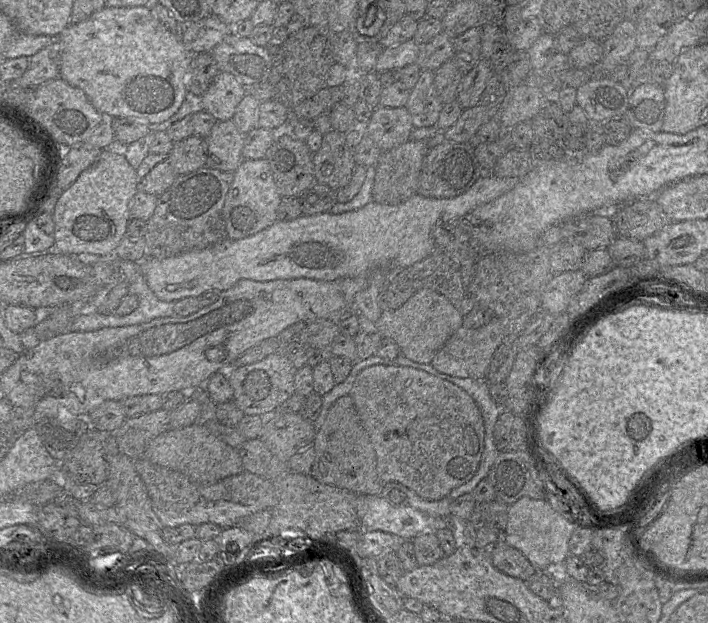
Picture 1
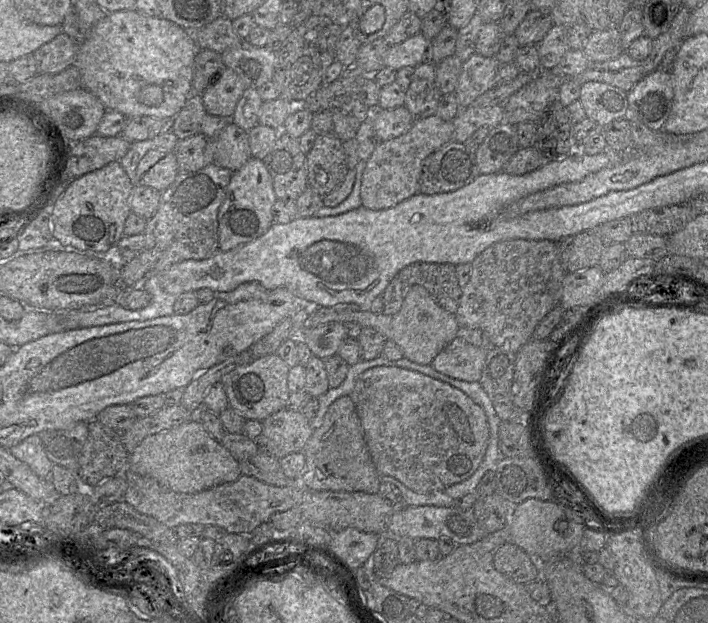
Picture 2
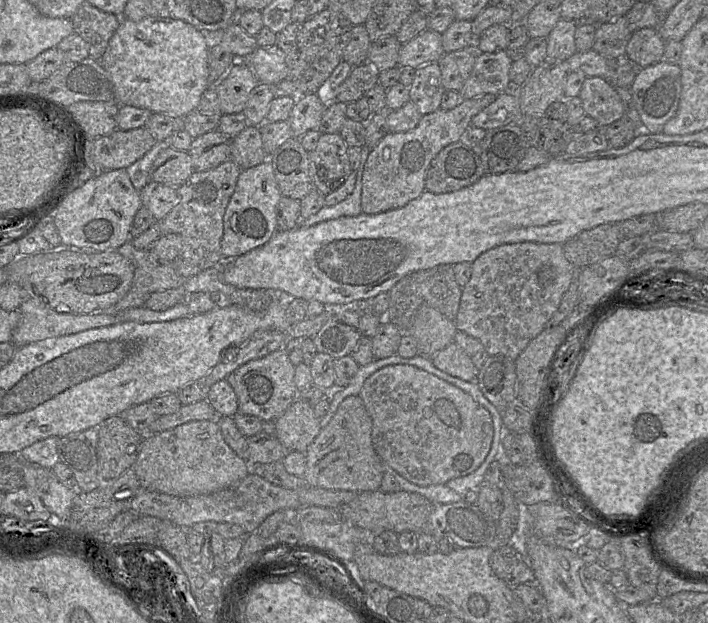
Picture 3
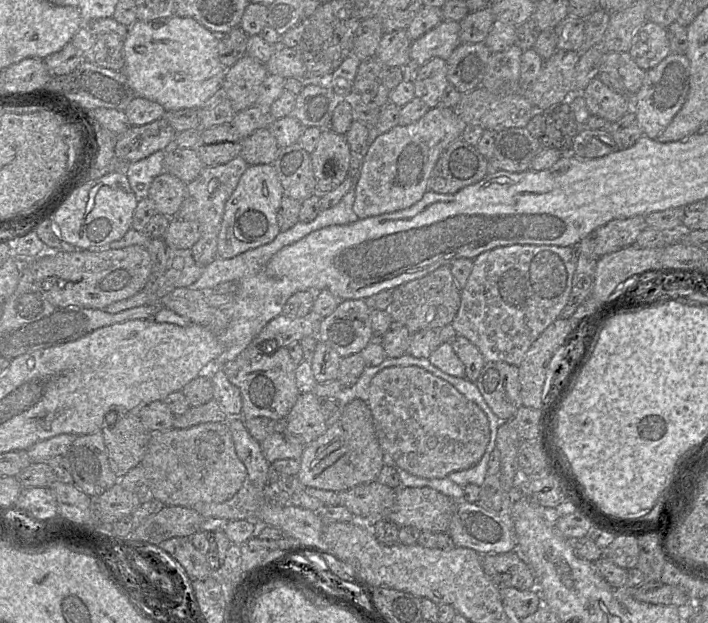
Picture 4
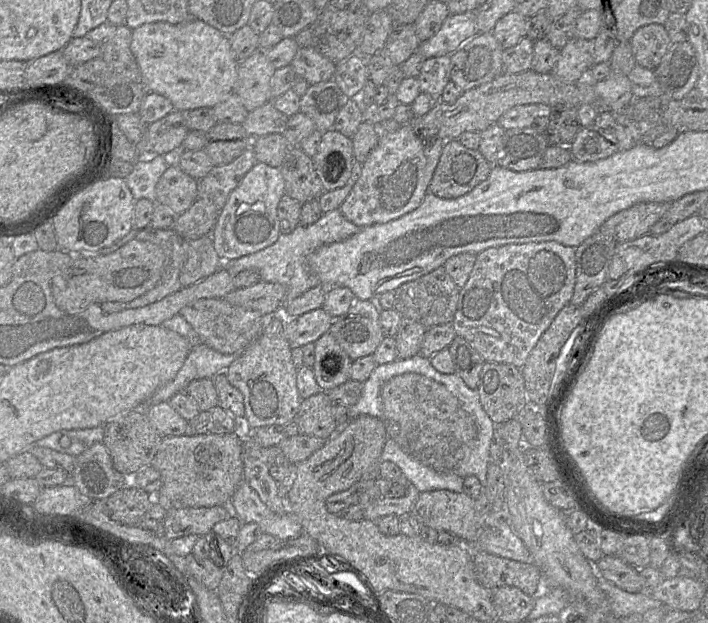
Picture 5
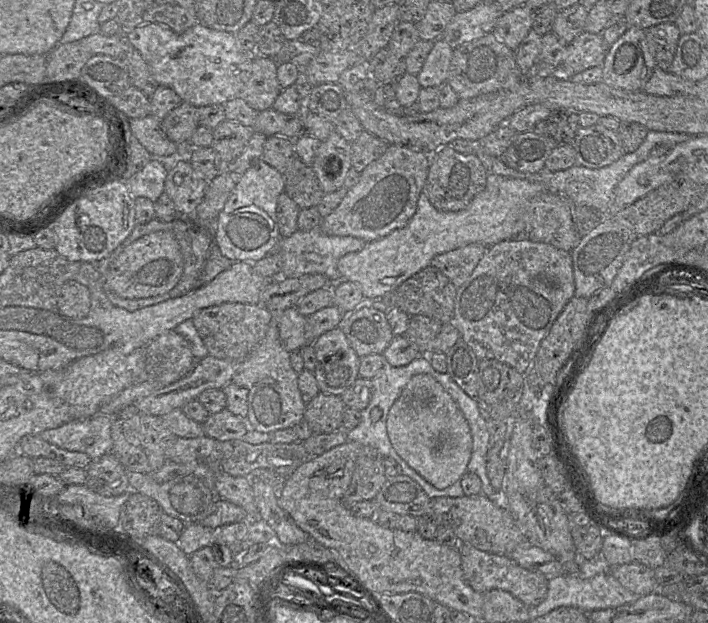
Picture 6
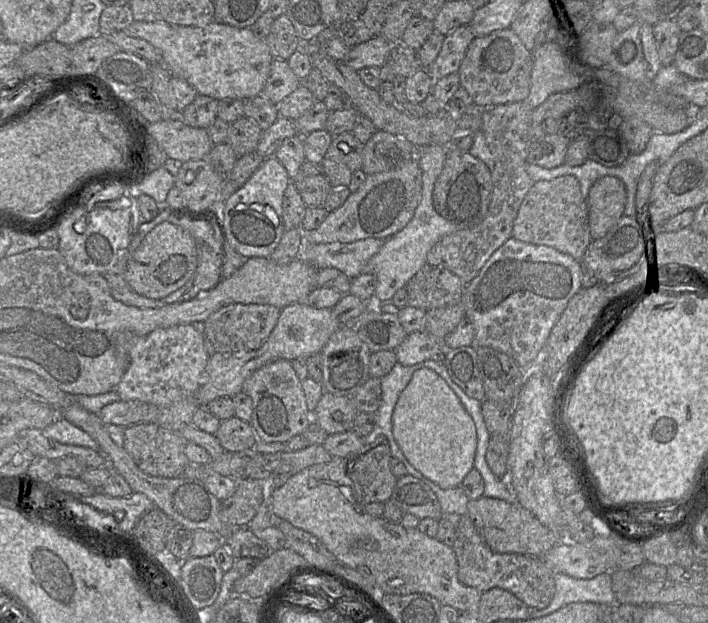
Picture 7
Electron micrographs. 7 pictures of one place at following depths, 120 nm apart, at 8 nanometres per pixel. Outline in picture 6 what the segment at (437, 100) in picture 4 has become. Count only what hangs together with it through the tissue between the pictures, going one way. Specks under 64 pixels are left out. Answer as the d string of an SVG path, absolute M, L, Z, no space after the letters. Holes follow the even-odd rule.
M442 38L433 42L432 50L417 75L422 88L441 87L446 83L453 53L454 49Z

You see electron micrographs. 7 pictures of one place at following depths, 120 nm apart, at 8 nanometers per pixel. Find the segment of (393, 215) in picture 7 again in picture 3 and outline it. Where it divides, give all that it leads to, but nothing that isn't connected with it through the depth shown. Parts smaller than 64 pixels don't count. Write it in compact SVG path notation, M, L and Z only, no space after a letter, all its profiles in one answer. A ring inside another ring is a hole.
M486 94L460 102L451 110L438 109L422 115L418 125L408 131L387 133L370 151L362 175L362 213L374 215L398 209L418 198L426 189L431 161L446 146L462 140L472 118L490 105L497 95Z

